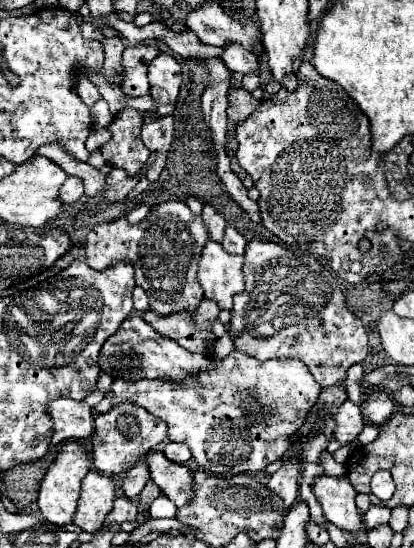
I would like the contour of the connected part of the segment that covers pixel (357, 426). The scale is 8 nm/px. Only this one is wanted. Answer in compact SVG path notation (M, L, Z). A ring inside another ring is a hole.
M346 399L338 413L336 413L336 429L334 429L334 437L342 443L342 445L348 445L352 443L358 433L362 431L364 427L364 421L362 421L362 413L360 413L360 407L356 403L352 403L350 399Z

